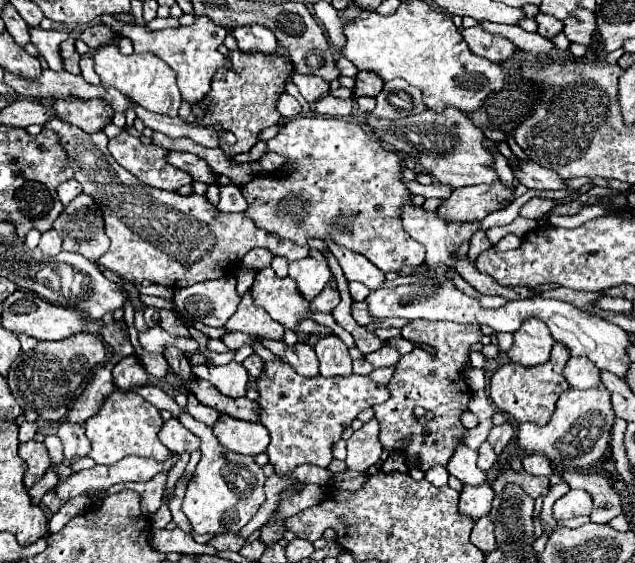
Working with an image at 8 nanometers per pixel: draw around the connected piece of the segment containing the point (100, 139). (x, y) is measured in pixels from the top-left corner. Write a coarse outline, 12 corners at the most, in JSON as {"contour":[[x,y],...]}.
{"contour":[[51,118],[111,246],[99,266],[171,290],[221,278],[251,248],[309,246],[145,186],[87,134]]}

